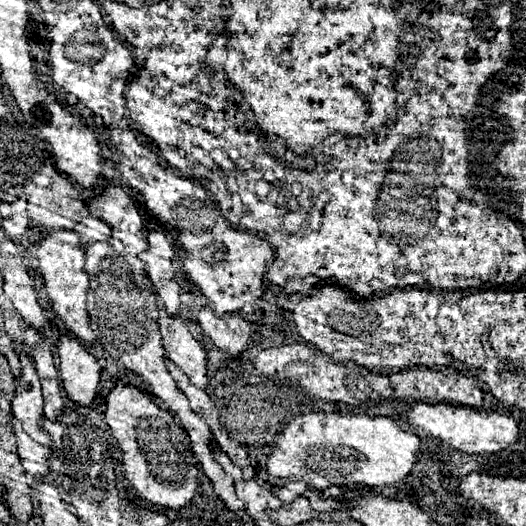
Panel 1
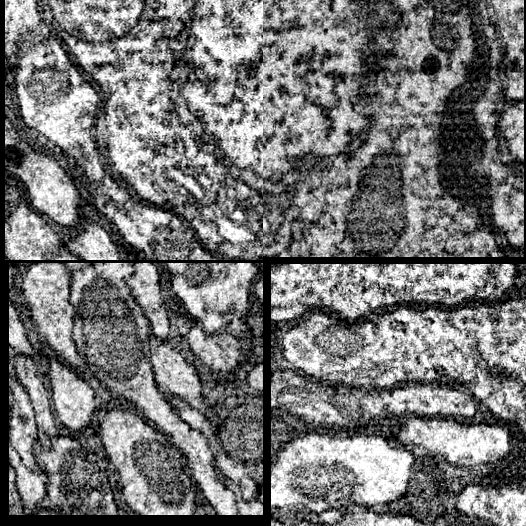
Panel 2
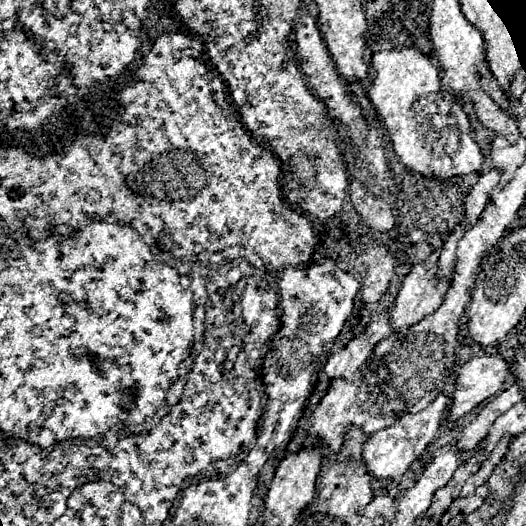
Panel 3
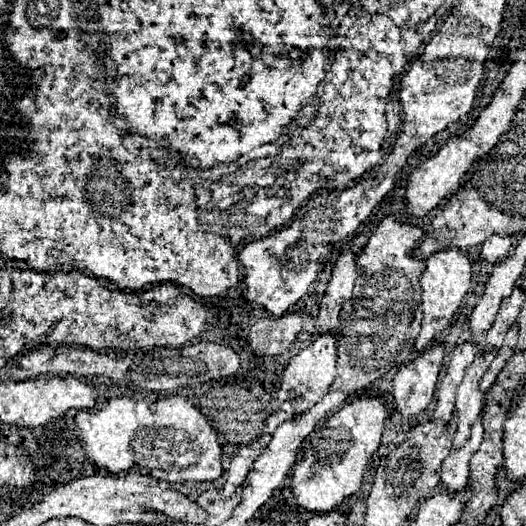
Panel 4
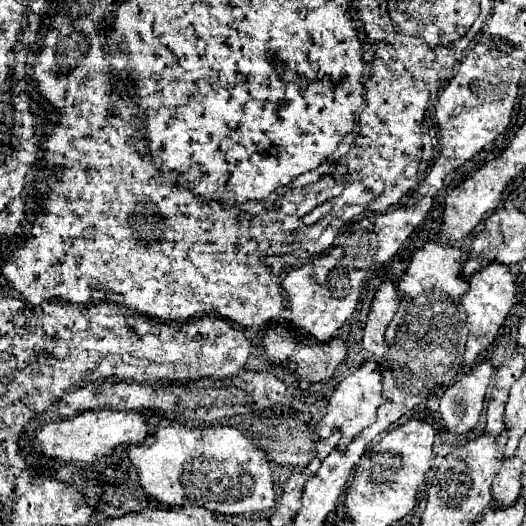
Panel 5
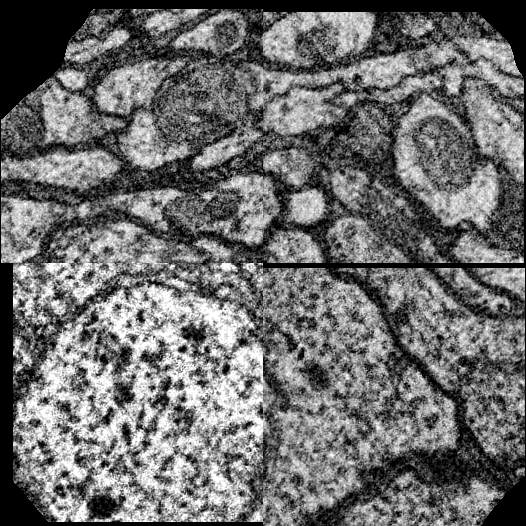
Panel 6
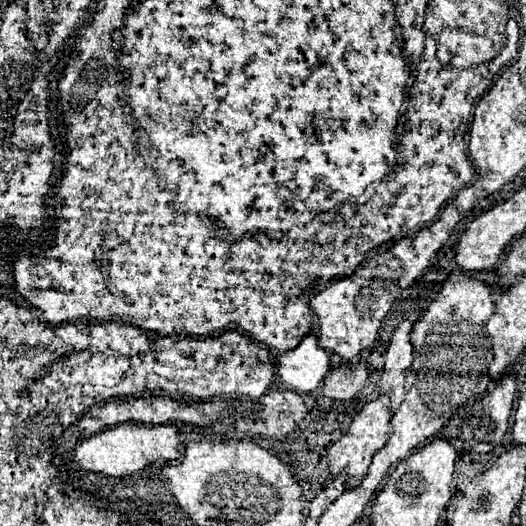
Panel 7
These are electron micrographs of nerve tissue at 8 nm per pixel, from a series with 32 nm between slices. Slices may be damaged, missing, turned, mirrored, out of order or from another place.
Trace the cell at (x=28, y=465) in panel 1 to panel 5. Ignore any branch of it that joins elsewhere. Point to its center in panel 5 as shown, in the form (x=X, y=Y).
(x=508, y=484)

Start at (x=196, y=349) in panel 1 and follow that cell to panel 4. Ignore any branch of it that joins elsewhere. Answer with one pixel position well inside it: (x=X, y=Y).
(x=309, y=375)

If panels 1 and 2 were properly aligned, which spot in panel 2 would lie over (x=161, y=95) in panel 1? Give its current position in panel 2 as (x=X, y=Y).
(x=131, y=127)

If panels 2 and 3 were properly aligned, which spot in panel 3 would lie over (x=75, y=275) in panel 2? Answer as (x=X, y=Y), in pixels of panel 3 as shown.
(x=368, y=430)

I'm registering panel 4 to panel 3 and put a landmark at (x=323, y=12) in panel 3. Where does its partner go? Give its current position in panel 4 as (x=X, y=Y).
(x=15, y=389)

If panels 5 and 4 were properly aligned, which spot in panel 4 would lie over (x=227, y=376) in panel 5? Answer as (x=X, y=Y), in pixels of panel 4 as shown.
(x=181, y=346)

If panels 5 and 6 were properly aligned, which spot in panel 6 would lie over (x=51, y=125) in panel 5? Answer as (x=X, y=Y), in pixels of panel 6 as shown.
(x=315, y=515)

